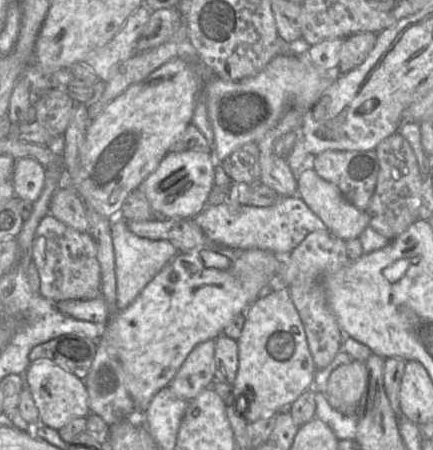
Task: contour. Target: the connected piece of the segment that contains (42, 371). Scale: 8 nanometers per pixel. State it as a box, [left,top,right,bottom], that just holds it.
[25,363,90,431]

